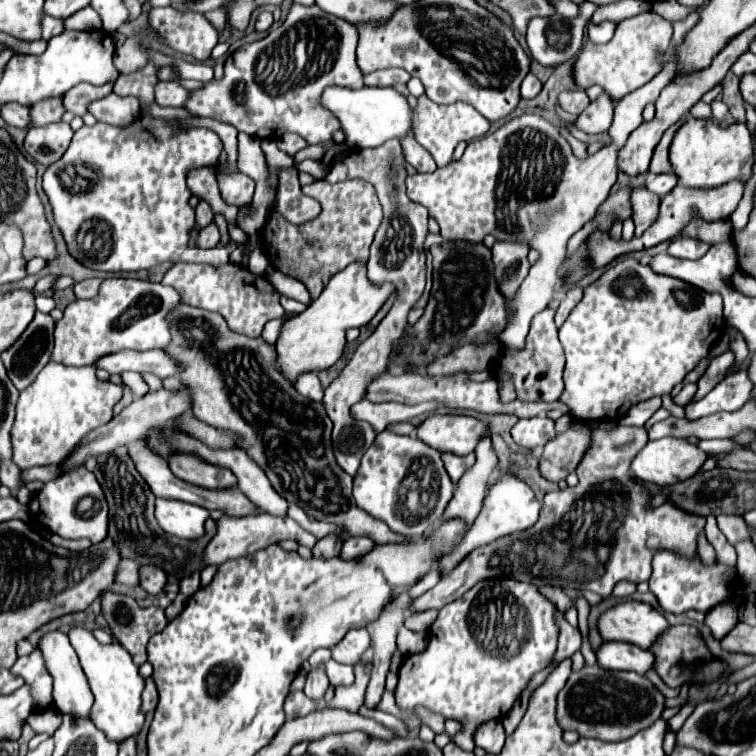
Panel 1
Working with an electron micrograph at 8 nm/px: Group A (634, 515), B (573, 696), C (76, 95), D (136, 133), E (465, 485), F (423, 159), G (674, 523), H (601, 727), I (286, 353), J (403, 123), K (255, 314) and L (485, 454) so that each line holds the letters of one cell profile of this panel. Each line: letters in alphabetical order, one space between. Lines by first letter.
A G
B H
C
D
E L
F
I
J
K

